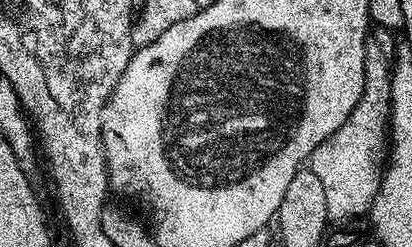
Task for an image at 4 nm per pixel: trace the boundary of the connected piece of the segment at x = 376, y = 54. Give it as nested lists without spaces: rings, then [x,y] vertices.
[[[376,39],[365,42],[363,59],[363,95],[355,103],[355,111],[309,158],[308,168],[319,175],[319,184],[327,198],[330,222],[361,219],[373,208],[373,200],[381,186],[381,174],[387,164],[389,139],[389,96],[391,95],[391,61]]]

